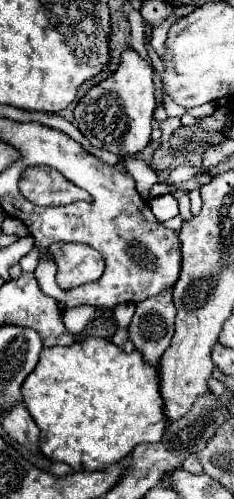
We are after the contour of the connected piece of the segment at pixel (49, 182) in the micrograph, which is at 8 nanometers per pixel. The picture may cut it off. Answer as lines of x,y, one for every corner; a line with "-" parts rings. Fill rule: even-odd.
34,165
28,167
20,181
18,181
20,193
34,205
42,207
56,207
56,205
68,205
80,199
90,201
90,195
76,185
72,185
62,173
56,169
44,167
44,165

